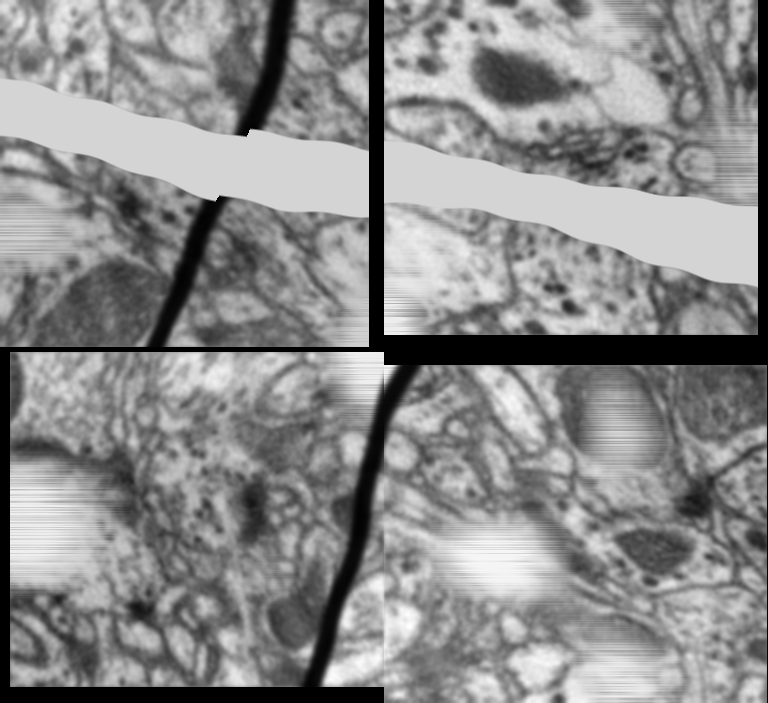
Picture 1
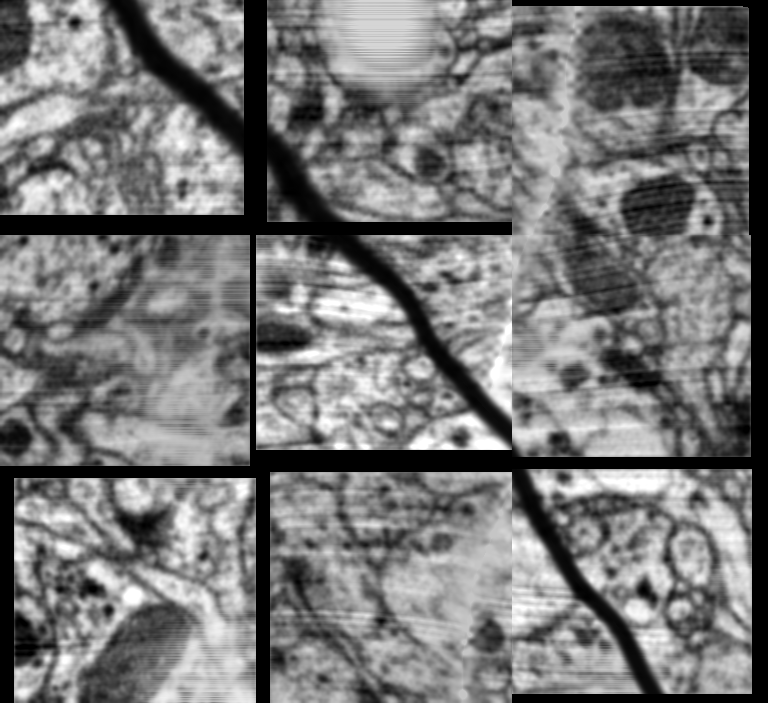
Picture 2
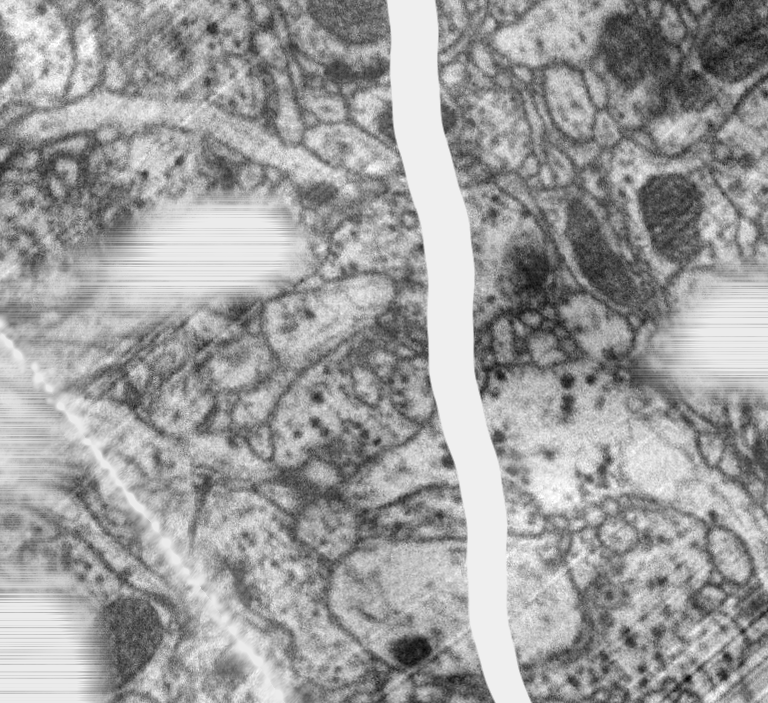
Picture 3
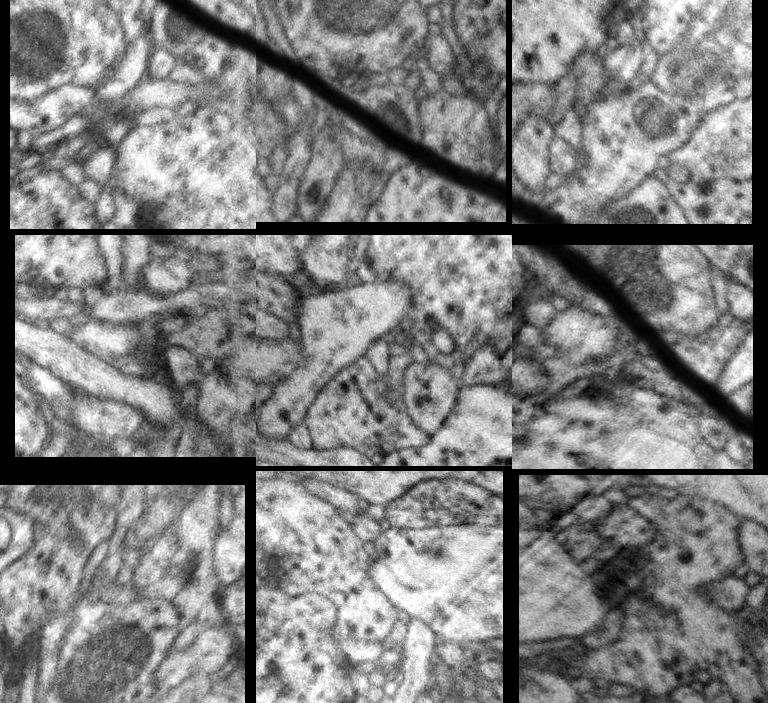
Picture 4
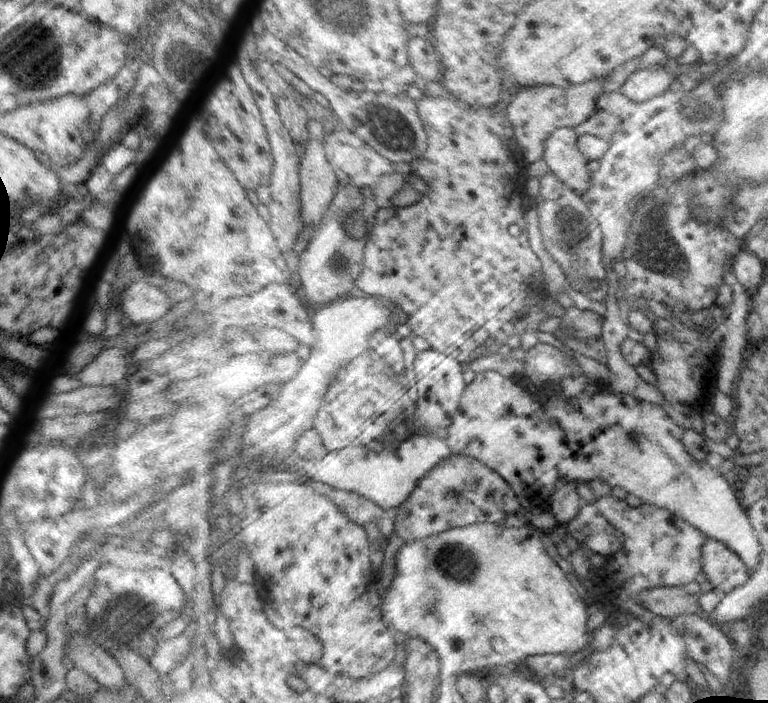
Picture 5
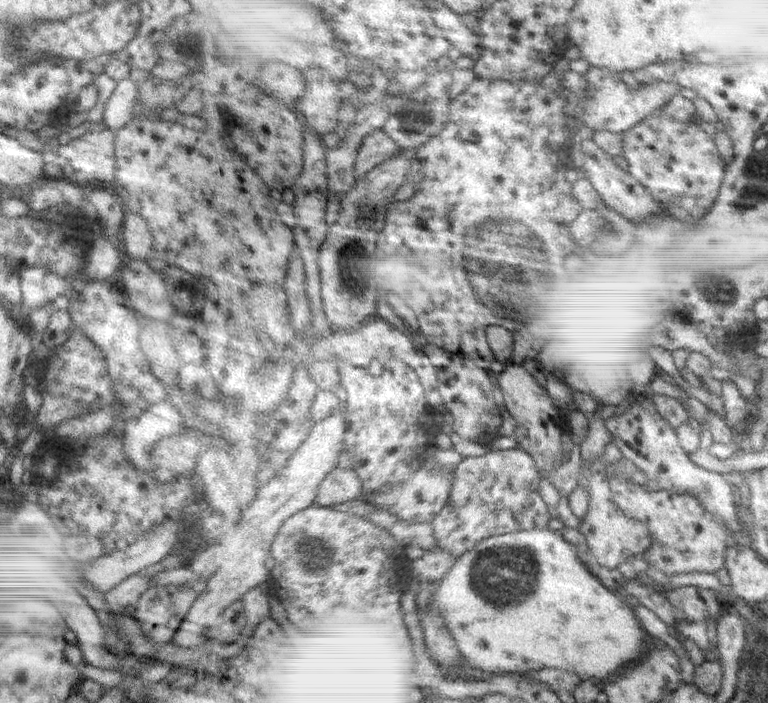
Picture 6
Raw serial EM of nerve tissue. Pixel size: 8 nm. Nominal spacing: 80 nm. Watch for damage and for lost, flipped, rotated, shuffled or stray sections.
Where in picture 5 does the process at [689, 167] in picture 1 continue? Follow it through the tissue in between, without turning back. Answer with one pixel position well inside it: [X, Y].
[722, 567]

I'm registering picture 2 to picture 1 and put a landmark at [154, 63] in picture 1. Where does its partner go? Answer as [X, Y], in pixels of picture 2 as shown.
[142, 437]

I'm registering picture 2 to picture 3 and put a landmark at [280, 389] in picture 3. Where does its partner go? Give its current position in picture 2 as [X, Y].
[325, 368]

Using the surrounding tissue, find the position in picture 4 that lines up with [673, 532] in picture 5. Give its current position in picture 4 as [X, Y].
[716, 519]

